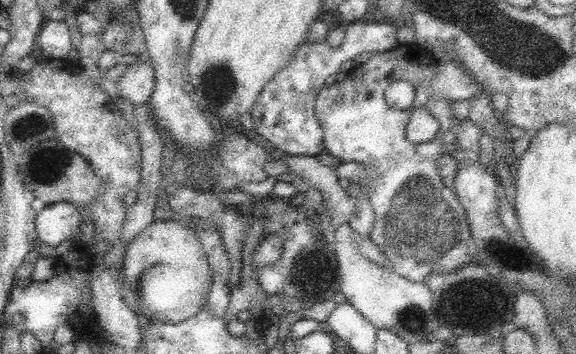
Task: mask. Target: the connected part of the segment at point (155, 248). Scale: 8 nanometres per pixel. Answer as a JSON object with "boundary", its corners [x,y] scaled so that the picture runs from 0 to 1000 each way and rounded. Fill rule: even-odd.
{"boundary":[[[269,624],[229,675],[212,737],[210,836],[259,910],[309,915],[337,898],[356,864],[370,782],[359,718],[337,647],[307,624]]]}

